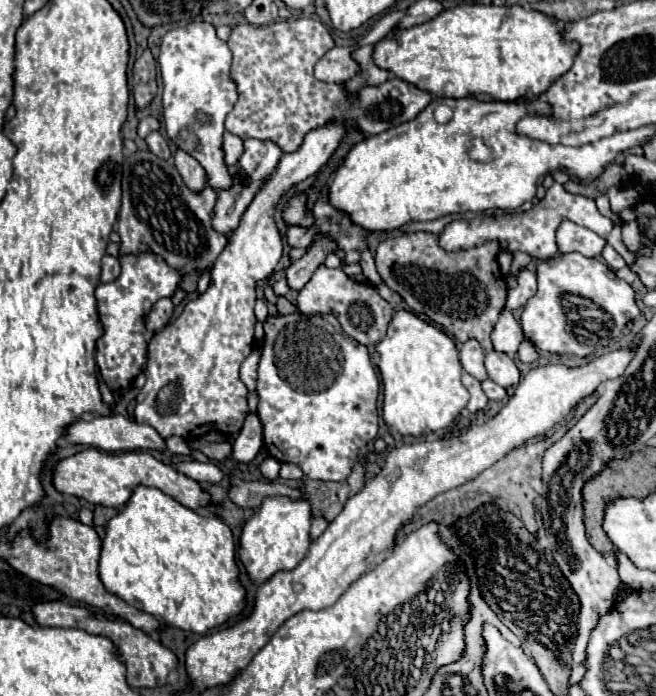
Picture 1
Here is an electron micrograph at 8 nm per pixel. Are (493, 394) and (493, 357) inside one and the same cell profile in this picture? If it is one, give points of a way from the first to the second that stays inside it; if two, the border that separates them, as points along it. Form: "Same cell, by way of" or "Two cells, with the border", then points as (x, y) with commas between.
Two cells, with the border (487, 378), (490, 378), (490, 380), (493, 380), (494, 382), (496, 382), (496, 384), (499, 384), (500, 386), (503, 386), (505, 389), (508, 390)

